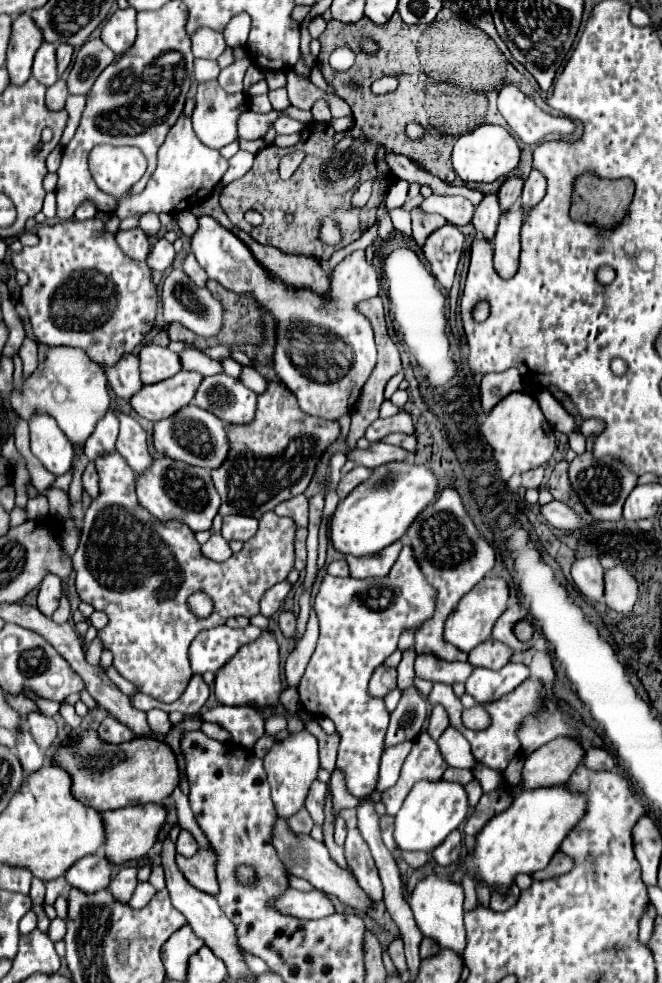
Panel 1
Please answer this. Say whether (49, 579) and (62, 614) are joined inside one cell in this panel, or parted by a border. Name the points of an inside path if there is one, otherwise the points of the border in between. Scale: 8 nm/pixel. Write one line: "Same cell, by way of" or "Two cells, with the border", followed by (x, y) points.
Two cells, with the border (52, 617), (52, 615), (59, 606), (60, 598), (62, 597), (63, 591), (65, 589)

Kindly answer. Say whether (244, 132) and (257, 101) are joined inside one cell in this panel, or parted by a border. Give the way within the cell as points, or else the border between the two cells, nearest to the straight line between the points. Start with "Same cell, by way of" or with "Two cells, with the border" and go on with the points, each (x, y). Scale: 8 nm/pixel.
Two cells, with the border (249, 109), (253, 110), (254, 112), (257, 112), (258, 114), (269, 114), (273, 109)

